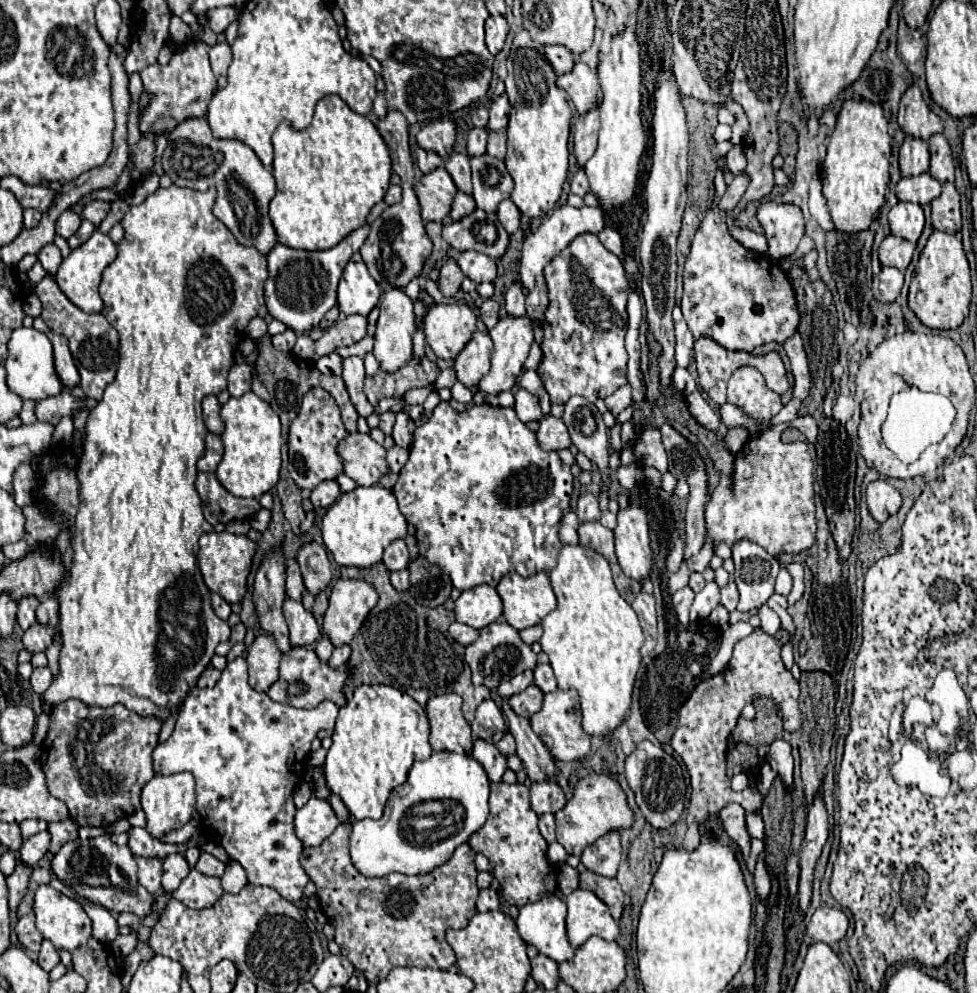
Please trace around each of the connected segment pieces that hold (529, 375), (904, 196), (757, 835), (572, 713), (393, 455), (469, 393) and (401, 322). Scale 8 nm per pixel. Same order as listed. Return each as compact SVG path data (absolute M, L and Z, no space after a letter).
M526 369L526 371L524 371L524 375L522 375L522 379L520 379L520 387L524 387L526 391L530 391L532 395L538 397L544 415L550 413L550 397L548 397L548 393L546 393L546 389L544 389L544 385L542 385L540 375L538 375L534 369Z
M920 173L912 177L902 177L896 185L896 197L898 201L912 201L926 205L932 199L936 199L942 191L940 181L936 181L930 173Z
M748 813L746 815L746 825L748 825L748 833L754 839L764 839L764 823L762 823L762 817L760 815Z
M556 689L544 695L544 705L538 713L530 717L530 725L534 733L542 739L554 759L558 761L578 761L590 755L590 735L582 729L582 711L578 691L574 689Z
M392 447L386 451L386 461L390 465L390 471L392 473L400 473L400 469L406 465L408 461L408 449L402 449L402 447Z
M458 380L454 383L450 390L452 398L459 403L467 404L473 400L473 391L465 387Z
M392 289L382 295L380 301L380 317L376 323L374 335L374 357L384 371L396 371L406 365L412 357L412 335L416 331L416 317L414 317L414 301L404 293L404 289Z

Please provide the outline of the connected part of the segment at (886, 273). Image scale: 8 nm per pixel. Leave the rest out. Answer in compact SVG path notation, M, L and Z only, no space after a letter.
M882 267L880 275L874 279L874 297L882 303L892 303L902 289L904 273L896 267Z

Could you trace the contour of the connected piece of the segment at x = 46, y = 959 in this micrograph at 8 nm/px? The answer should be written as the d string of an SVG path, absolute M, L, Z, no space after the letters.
M44 941L44 943L42 943L42 949L40 949L40 953L38 953L38 965L40 965L44 971L52 971L58 963L60 963L60 955L58 955L56 947L54 947L50 941Z

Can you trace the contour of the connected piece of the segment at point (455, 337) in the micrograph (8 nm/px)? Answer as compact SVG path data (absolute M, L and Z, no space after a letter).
M434 305L426 315L424 333L440 359L454 359L476 331L476 315L468 305Z

